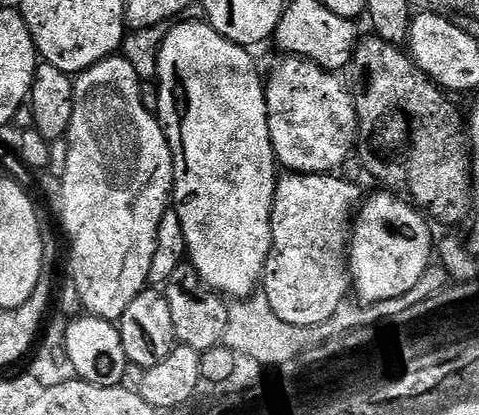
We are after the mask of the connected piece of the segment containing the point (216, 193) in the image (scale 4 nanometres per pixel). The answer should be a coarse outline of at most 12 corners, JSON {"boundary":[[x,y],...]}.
{"boundary":[[204,20],[166,32],[157,113],[185,252],[262,284],[279,176],[263,77]]}

